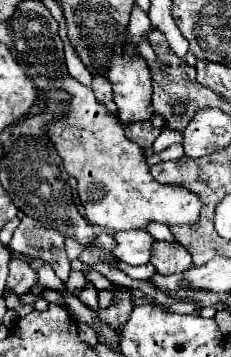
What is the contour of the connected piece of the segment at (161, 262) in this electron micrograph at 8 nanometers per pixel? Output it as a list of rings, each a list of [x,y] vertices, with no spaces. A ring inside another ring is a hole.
[[[156,241],[152,247],[152,265],[158,269],[158,273],[176,273],[186,271],[192,267],[192,255],[174,243]]]

